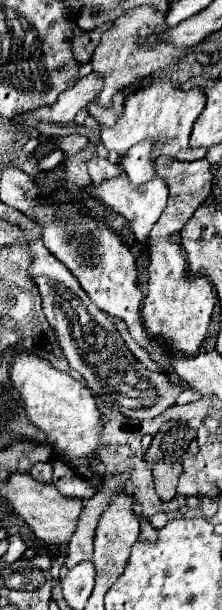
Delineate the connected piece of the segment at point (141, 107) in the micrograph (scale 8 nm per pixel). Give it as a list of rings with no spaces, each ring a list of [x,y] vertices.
[[[168,80],[152,82],[150,86],[140,88],[126,98],[124,114],[118,118],[114,128],[102,128],[100,142],[104,144],[106,150],[114,150],[118,156],[126,156],[126,152],[140,140],[152,140],[154,158],[168,156],[180,162],[200,160],[206,156],[206,150],[204,148],[192,150],[188,146],[188,140],[190,140],[192,124],[196,122],[202,110],[204,110],[204,92],[200,92],[198,88],[184,92],[182,88],[170,84]]]

